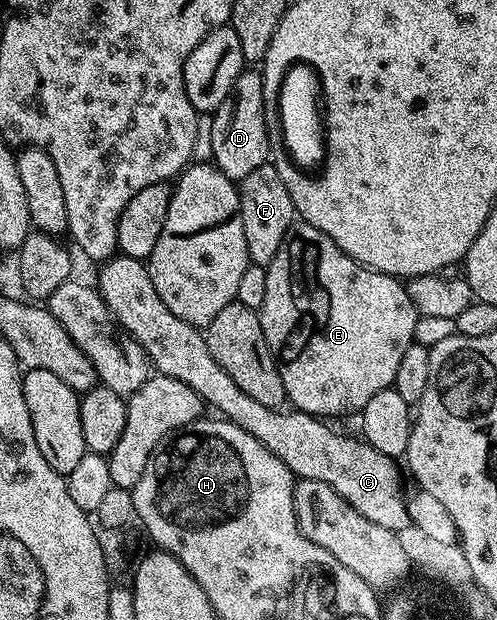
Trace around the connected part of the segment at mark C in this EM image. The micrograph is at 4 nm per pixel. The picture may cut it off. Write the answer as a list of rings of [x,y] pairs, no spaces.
[[[121,253],[112,256],[100,267],[102,269],[99,273],[99,283],[97,282],[100,295],[116,319],[116,324],[142,345],[143,352],[147,354],[152,368],[158,374],[173,377],[189,385],[189,389],[193,389],[193,393],[197,393],[208,408],[216,407],[219,410],[216,412],[222,418],[236,423],[238,427],[245,429],[245,433],[257,437],[257,441],[265,444],[269,453],[276,455],[298,478],[325,481],[325,485],[333,485],[333,489],[337,489],[337,493],[341,493],[341,497],[345,497],[345,501],[349,501],[349,505],[353,505],[357,513],[361,513],[361,517],[396,533],[403,533],[406,527],[412,526],[407,512],[405,490],[403,491],[402,485],[399,484],[399,471],[395,468],[396,460],[392,456],[377,453],[377,449],[370,447],[362,438],[349,439],[345,435],[330,431],[323,424],[326,422],[322,418],[294,409],[272,409],[261,405],[261,401],[253,401],[253,397],[249,397],[249,393],[244,393],[242,389],[237,389],[237,385],[233,385],[233,377],[229,377],[229,373],[225,373],[225,369],[217,365],[217,361],[209,353],[204,332],[181,321],[181,317],[174,315],[165,306],[165,301],[157,297],[157,289],[153,289],[153,281],[149,281],[149,273],[142,260],[129,258]]]

